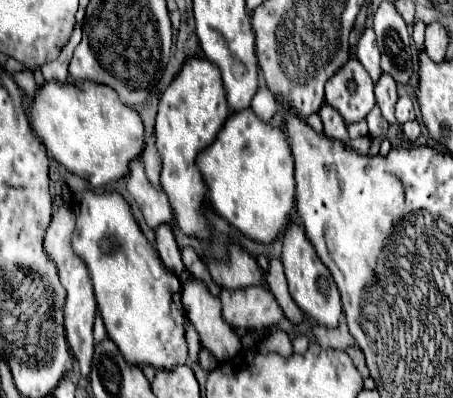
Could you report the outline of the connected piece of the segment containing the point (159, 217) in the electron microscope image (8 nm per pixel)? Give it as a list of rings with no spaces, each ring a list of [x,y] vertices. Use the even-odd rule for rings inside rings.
[[[139,158],[131,160],[131,164],[129,164],[127,190],[135,198],[137,206],[141,208],[149,228],[157,228],[159,224],[173,222],[173,210],[167,202],[167,196],[149,184],[145,170],[143,170],[143,162]]]

